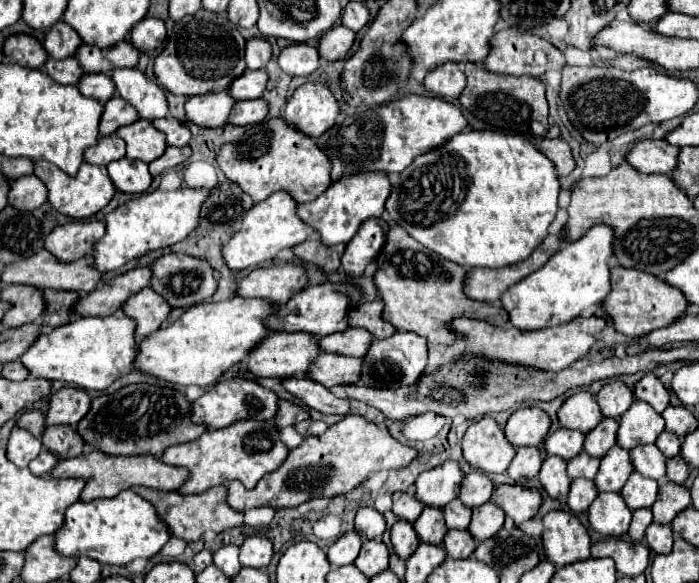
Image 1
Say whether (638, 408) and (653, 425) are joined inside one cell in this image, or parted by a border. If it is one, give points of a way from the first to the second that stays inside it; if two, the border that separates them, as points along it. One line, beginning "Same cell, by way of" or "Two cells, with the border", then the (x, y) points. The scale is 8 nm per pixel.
Same cell, by way of (654, 423)

